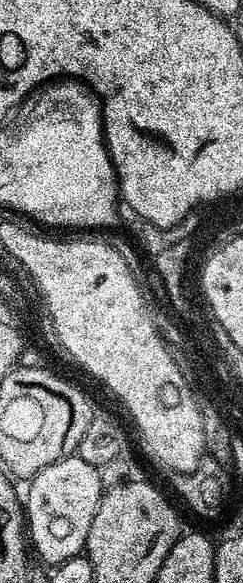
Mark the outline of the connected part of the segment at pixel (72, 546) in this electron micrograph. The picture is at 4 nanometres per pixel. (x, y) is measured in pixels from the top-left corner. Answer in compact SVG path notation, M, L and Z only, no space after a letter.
M77 453L66 456L65 459L56 461L40 473L36 473L29 480L30 487L24 491L24 514L28 528L28 543L33 554L46 565L57 565L68 561L72 557L83 554L88 541L88 529L92 529L92 517L96 517L96 509L102 500L102 472L99 468L88 465Z

